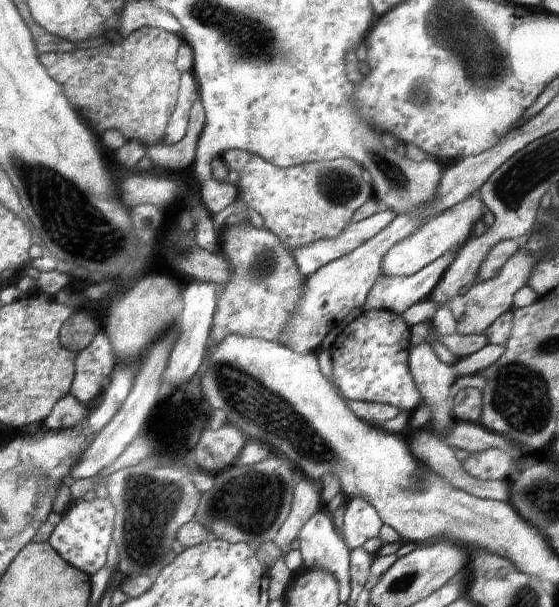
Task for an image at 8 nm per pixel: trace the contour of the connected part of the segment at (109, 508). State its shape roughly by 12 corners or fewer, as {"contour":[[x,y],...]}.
{"contour":[[76,500],[49,543],[95,577],[107,565],[116,508]]}

